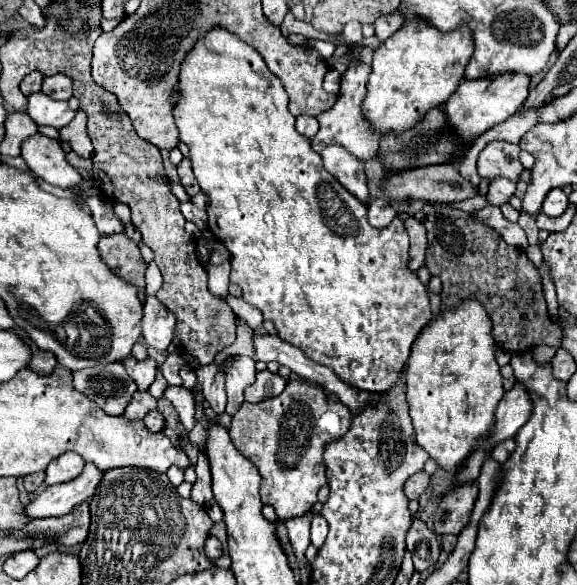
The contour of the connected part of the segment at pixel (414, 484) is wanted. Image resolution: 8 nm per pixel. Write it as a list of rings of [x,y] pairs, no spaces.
[[[419,472],[419,474],[413,474],[407,482],[405,482],[405,496],[409,500],[417,500],[425,488],[429,486],[429,476],[425,472]]]

